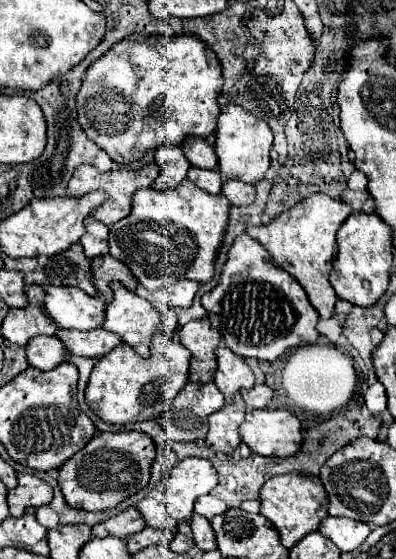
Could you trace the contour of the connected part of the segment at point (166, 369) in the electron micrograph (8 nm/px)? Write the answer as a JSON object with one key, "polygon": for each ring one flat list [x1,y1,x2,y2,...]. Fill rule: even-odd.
{"polygon":[[156,332,150,344,150,358,138,356,128,344,116,346,110,354,96,362,86,386,86,404,94,414,110,424,126,424,160,416,168,402,188,382,190,350,166,332]]}

